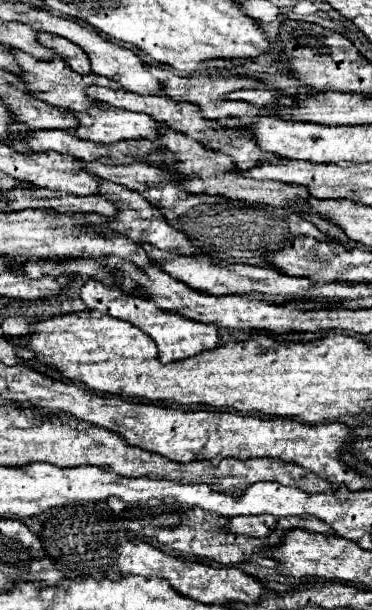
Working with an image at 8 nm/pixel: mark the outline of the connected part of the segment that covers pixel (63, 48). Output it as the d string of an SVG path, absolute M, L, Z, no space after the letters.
M39 32L37 34L37 40L47 46L47 48L53 48L57 54L63 56L63 60L79 74L91 74L91 62L89 62L89 56L73 42L69 42L67 38L61 38L61 36L55 36L55 34L43 34Z

